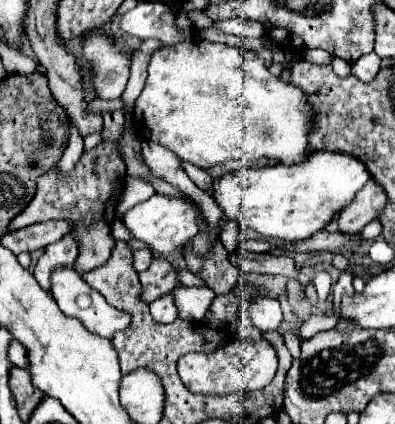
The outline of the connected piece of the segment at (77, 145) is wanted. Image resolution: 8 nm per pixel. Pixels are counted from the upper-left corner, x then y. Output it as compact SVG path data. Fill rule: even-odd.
M72 125L70 143L68 143L68 147L66 147L64 155L62 155L62 161L58 163L58 169L60 169L60 173L62 173L62 175L66 175L68 171L72 171L72 169L74 169L74 165L76 165L76 161L80 159L82 151L84 151L84 143L82 143L82 137L78 135L76 127Z

